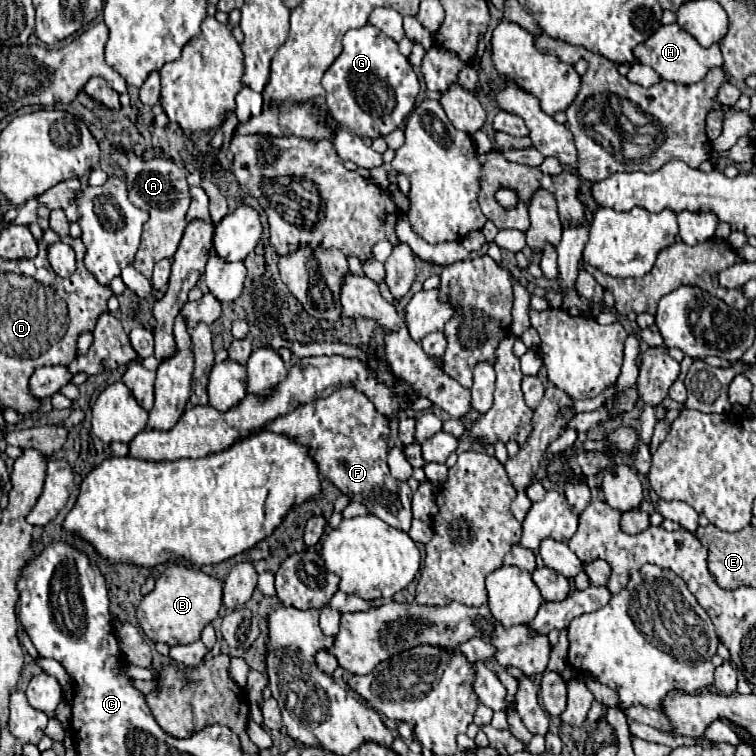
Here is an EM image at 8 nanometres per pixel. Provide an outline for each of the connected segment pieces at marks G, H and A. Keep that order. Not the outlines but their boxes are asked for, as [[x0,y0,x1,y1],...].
[[323,25,419,139],[633,23,723,85],[113,151,191,279]]

